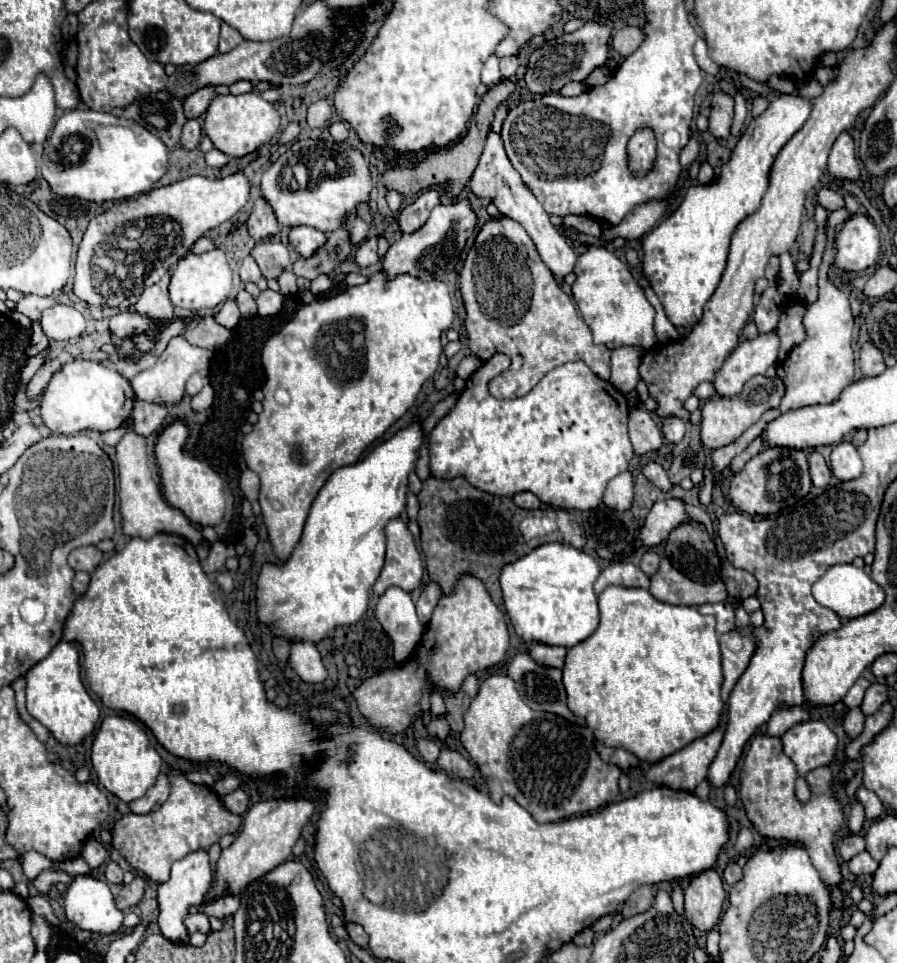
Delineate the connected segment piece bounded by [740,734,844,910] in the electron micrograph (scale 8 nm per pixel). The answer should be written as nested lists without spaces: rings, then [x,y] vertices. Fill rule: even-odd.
[[[766,734],[754,736],[750,742],[750,748],[746,752],[742,774],[740,774],[740,796],[746,808],[748,818],[752,820],[754,828],[770,838],[770,840],[784,840],[784,842],[798,842],[804,846],[804,850],[810,854],[812,864],[816,866],[822,882],[826,884],[832,900],[832,908],[844,910],[844,890],[842,882],[844,876],[840,872],[840,864],[834,850],[834,834],[842,826],[842,806],[832,794],[832,772],[830,768],[822,766],[812,772],[808,772],[806,782],[810,786],[810,800],[800,802],[796,798],[796,780],[798,772],[790,760],[786,760],[786,754],[782,752],[780,738],[770,738]]]

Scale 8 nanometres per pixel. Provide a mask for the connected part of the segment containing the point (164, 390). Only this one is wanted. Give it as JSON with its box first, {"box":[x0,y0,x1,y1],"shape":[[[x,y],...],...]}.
{"box":[130,336,212,406],"shape":[[[174,336],[170,338],[166,350],[160,354],[160,358],[156,360],[156,364],[144,372],[140,372],[130,384],[132,384],[132,390],[136,394],[138,400],[146,400],[146,402],[154,402],[154,404],[162,404],[162,406],[168,406],[168,404],[176,404],[182,400],[184,396],[184,386],[186,386],[186,380],[198,370],[198,368],[210,368],[210,358],[212,358],[212,352],[206,350],[206,348],[198,348],[198,346],[192,346],[184,336]]]}

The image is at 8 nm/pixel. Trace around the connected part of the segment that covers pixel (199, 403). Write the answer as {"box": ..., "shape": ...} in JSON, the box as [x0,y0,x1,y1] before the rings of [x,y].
{"box":[192,386,214,410],"shape":[[[204,386],[204,388],[192,398],[192,408],[194,408],[194,410],[206,410],[206,408],[210,408],[212,400],[214,400],[214,388],[212,388],[212,386]]]}

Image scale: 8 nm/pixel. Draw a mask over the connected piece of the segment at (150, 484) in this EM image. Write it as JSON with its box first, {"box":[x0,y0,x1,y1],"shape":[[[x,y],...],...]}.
{"box":[116,428,202,546],"shape":[[[130,428],[130,432],[120,440],[116,450],[118,450],[118,470],[120,470],[122,532],[130,538],[134,538],[134,536],[152,538],[158,532],[170,532],[170,534],[184,536],[194,546],[198,546],[198,542],[202,540],[200,530],[194,528],[192,522],[178,508],[170,506],[164,500],[164,496],[160,492],[160,486],[152,480],[152,474],[150,474],[148,462],[146,462],[146,438],[134,434],[134,430]]]}

